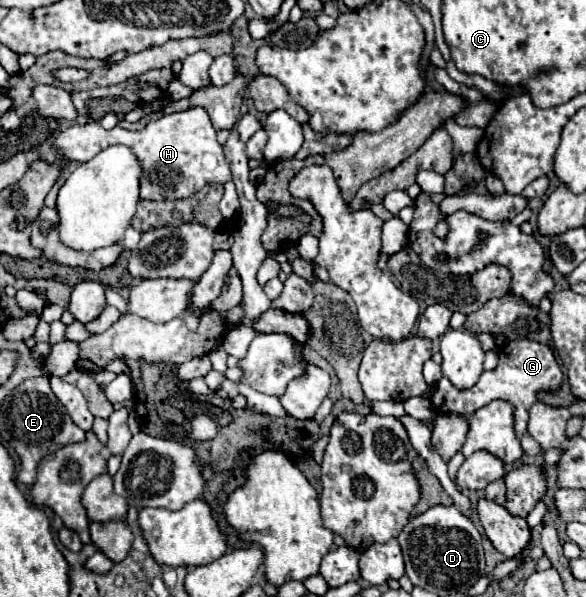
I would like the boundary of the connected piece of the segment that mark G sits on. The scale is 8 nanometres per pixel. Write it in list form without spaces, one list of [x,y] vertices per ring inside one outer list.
[[[512,340],[506,342],[500,350],[498,350],[500,362],[494,370],[490,372],[482,372],[480,380],[472,386],[472,388],[464,388],[458,390],[448,378],[440,378],[436,388],[434,388],[434,396],[432,396],[432,404],[438,412],[458,412],[458,414],[466,414],[470,416],[474,410],[490,404],[492,400],[508,400],[516,406],[516,434],[522,442],[524,454],[528,456],[536,456],[542,452],[540,444],[528,434],[528,414],[530,414],[530,406],[534,402],[538,402],[538,392],[548,392],[548,394],[556,394],[562,388],[562,370],[554,358],[554,352],[536,342],[536,340]]]

